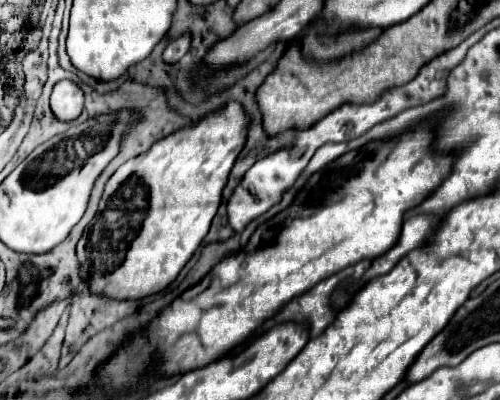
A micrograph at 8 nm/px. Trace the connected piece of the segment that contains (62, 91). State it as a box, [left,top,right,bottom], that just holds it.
[51,80,83,120]

